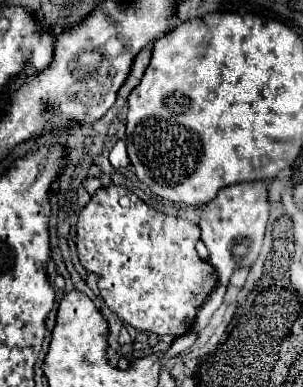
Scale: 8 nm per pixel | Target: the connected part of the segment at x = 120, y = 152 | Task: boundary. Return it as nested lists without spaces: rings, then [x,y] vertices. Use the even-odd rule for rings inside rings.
[[[121,139],[116,142],[113,149],[110,151],[108,159],[115,169],[125,168],[129,165],[129,158],[124,140]]]

